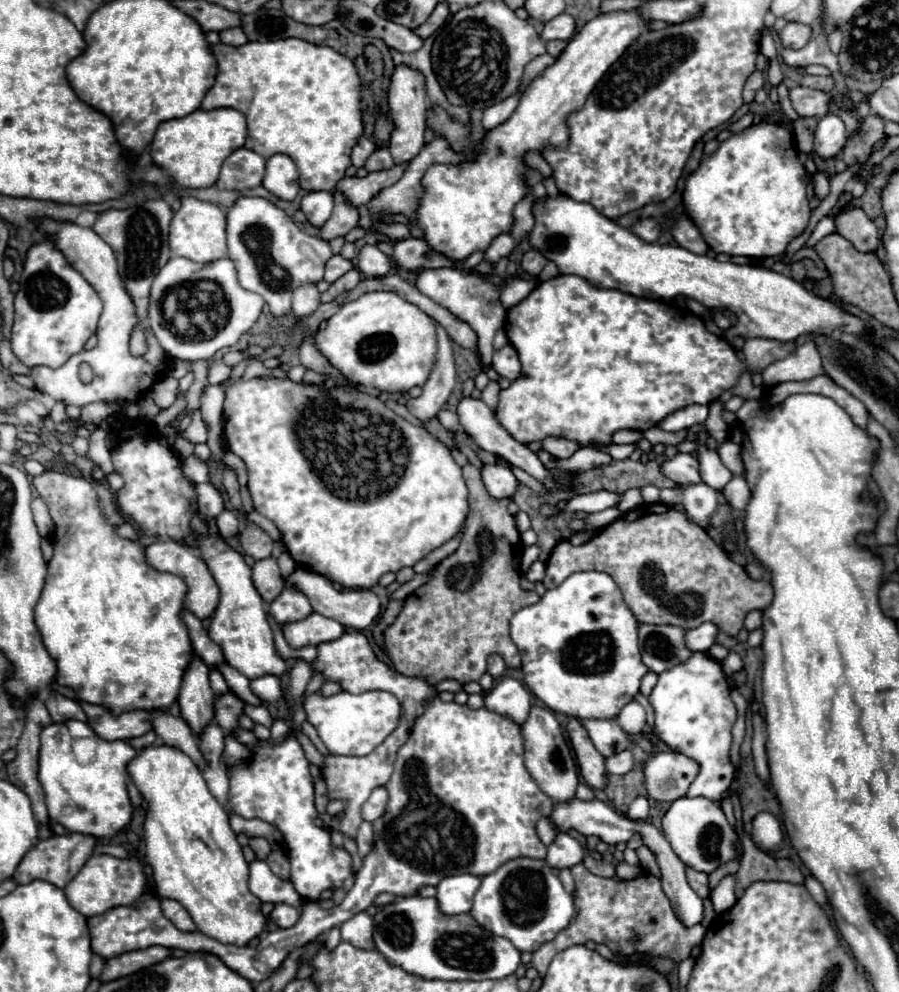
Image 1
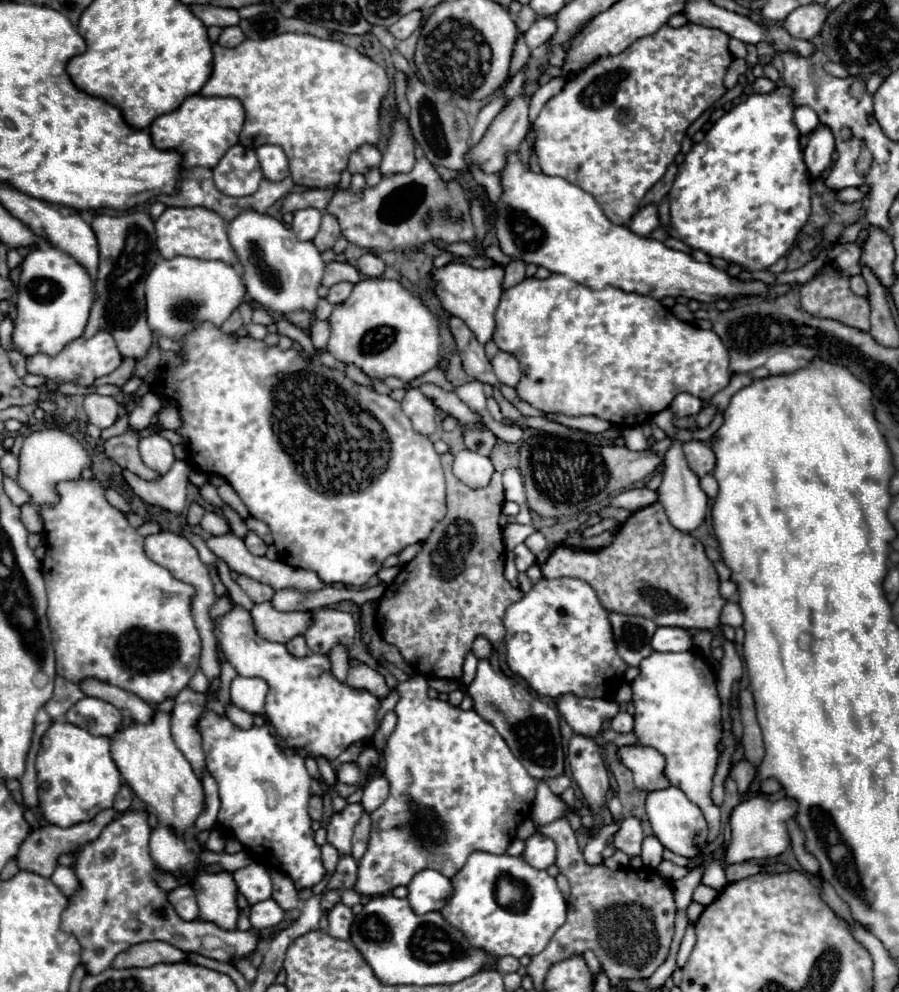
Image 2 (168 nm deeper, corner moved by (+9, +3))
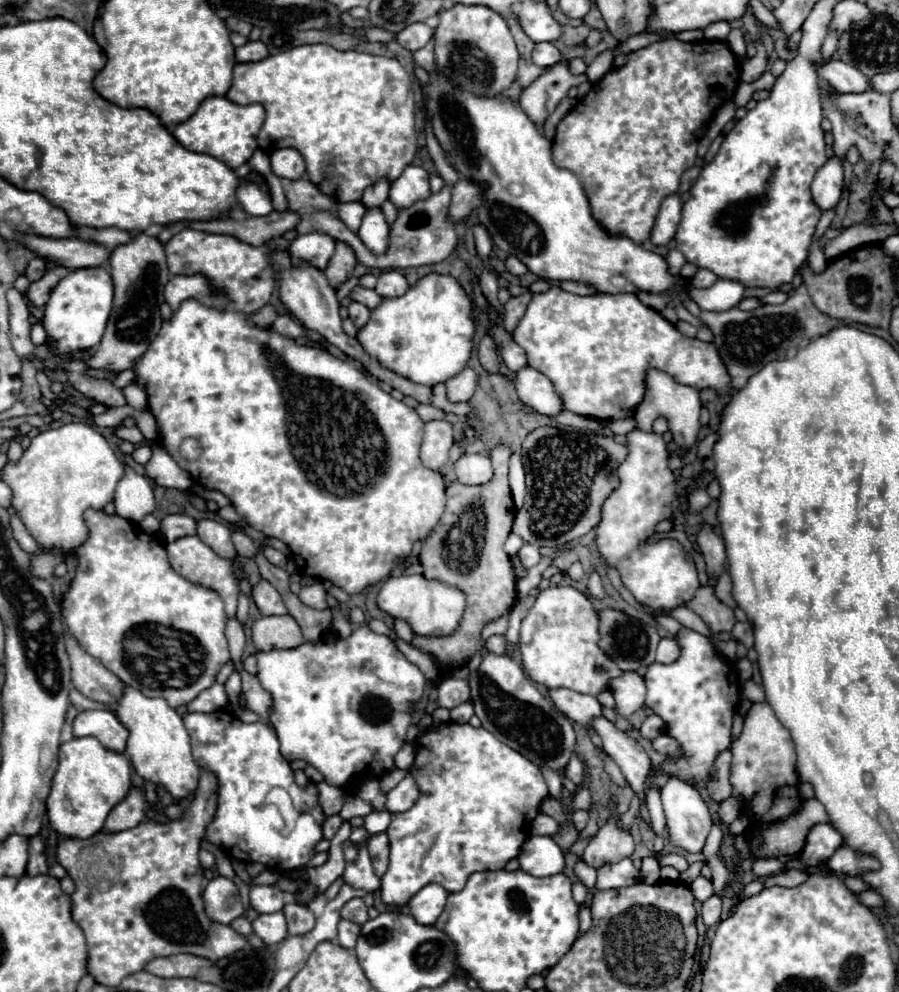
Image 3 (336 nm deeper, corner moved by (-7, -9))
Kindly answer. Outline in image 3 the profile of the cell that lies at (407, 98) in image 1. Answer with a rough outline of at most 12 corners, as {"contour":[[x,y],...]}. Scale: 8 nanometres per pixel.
{"contour":[[406,166],[390,184],[390,202],[410,208],[430,196],[428,172]]}

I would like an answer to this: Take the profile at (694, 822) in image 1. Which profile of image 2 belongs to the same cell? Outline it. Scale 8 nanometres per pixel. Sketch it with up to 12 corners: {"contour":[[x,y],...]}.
{"contour":[[676,786],[646,800],[654,836],[688,860],[704,852],[708,822]]}

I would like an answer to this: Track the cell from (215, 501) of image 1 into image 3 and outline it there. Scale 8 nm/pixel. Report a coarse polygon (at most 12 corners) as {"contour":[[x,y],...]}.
{"contour":[[184,514],[162,520],[160,532],[166,542],[194,536],[196,522]]}

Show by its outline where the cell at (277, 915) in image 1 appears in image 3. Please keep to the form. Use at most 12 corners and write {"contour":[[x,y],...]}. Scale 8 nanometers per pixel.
{"contour":[[282,912],[260,914],[252,930],[264,944],[278,944],[288,936]]}

